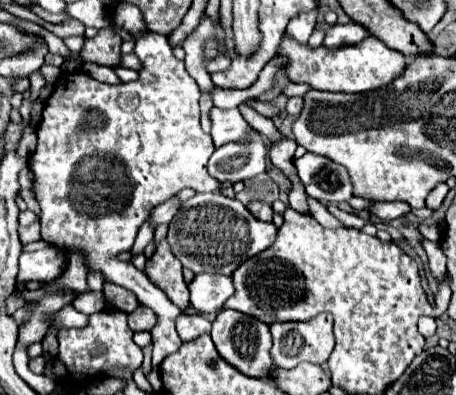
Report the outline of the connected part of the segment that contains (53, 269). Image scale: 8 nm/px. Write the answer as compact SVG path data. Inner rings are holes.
M43 248L35 252L23 252L19 258L19 274L17 282L51 282L59 278L67 268L67 262L63 260L63 252L59 248Z

